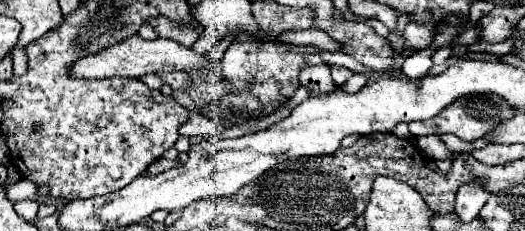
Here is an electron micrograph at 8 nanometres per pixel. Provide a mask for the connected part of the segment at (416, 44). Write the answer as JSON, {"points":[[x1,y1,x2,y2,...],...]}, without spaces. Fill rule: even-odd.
{"points":[[410,22,404,30,404,40,406,40,406,46,404,46,402,52,416,50,416,48,428,48,430,40,432,40,432,30,426,28,424,24]]}

